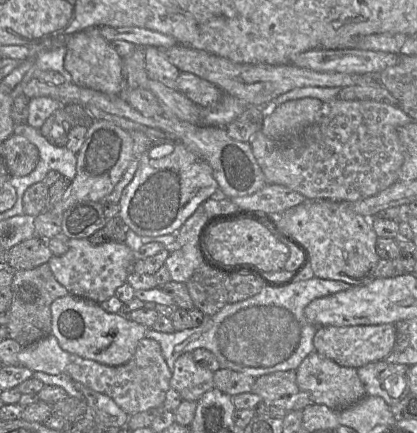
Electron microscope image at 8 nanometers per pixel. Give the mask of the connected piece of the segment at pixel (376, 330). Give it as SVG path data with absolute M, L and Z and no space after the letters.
M395 324L323 326L317 328L313 345L315 352L340 366L360 368L369 363L384 360L392 351L395 341Z

